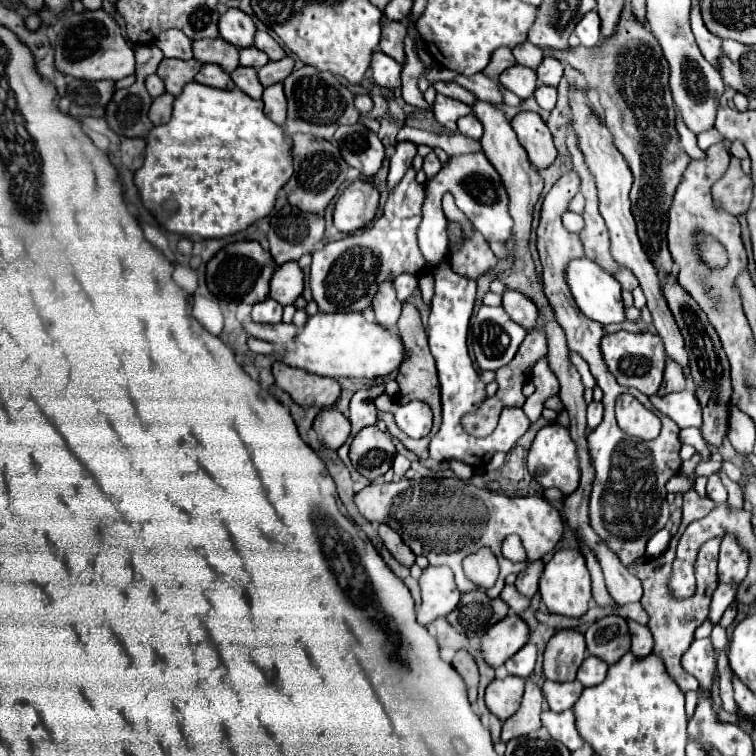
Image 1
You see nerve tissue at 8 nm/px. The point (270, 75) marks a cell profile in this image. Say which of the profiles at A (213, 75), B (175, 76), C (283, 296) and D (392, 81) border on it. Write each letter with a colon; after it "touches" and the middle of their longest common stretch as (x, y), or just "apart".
A: apart
B: apart
C: apart
D: apart

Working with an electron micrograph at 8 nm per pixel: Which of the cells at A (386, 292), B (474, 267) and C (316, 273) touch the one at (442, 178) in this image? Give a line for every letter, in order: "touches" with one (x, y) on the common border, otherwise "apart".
A: apart
B: touches (482, 235)
C: touches (424, 193)

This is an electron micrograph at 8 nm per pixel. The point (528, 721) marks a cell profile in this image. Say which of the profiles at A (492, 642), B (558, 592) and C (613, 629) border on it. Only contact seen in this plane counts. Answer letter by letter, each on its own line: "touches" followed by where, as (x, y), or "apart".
A: apart
B: apart
C: apart

